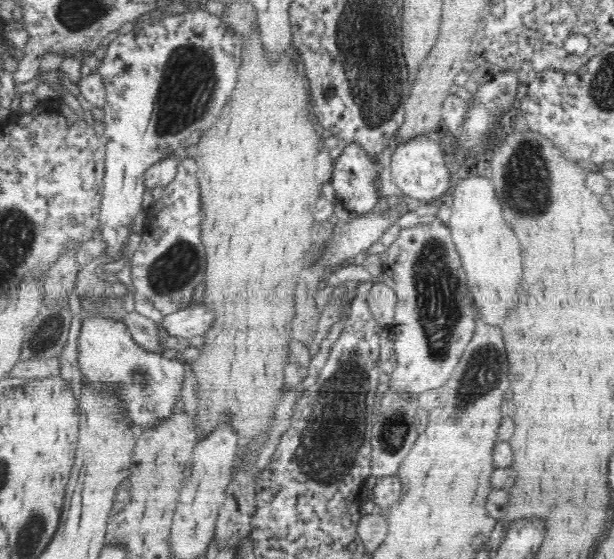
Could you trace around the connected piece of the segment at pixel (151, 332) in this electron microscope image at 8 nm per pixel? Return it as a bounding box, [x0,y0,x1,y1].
[123,311,163,352]

